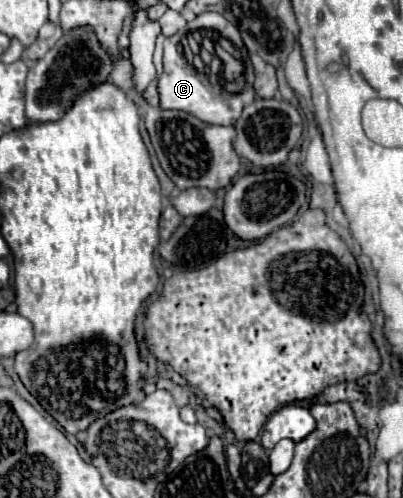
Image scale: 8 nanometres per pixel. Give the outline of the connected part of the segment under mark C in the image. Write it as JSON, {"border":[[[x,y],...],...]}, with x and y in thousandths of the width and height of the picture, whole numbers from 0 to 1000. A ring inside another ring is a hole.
{"border":[[[457,60],[412,76],[407,84],[407,145],[392,157],[392,189],[397,189],[397,217],[417,217],[417,221],[452,221],[452,225],[471,225],[476,233],[491,233],[501,245],[516,249],[556,249],[556,253],[576,253],[591,233],[600,229],[600,221],[625,209],[630,201],[630,137],[625,124],[615,116],[610,92],[600,84],[600,108],[591,116],[586,108],[586,124],[581,124],[581,185],[561,185],[561,177],[551,177],[546,185],[526,181],[526,173],[516,169],[511,153],[501,157],[496,145],[486,145],[486,137],[462,124],[457,104],[452,104],[452,76],[457,76]],[[600,145],[600,149],[591,149]],[[541,189],[541,193],[531,193]]]}

